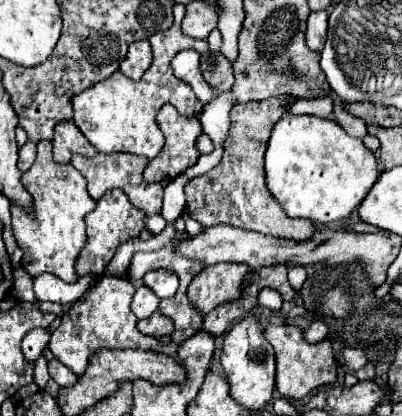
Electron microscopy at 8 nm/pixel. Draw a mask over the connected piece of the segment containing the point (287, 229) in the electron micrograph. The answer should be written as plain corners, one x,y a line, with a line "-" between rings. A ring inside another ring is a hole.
274,97
268,101
250,101
232,107
232,127
224,141
222,161
206,175
194,177
186,185
186,207
190,211
190,217
198,221
202,227
226,223
252,229
262,235
274,235
294,241
308,241
308,237
316,233
312,221
288,217
282,205
276,199
272,199
272,193
266,187
264,151
274,123
284,115
282,103
284,97

